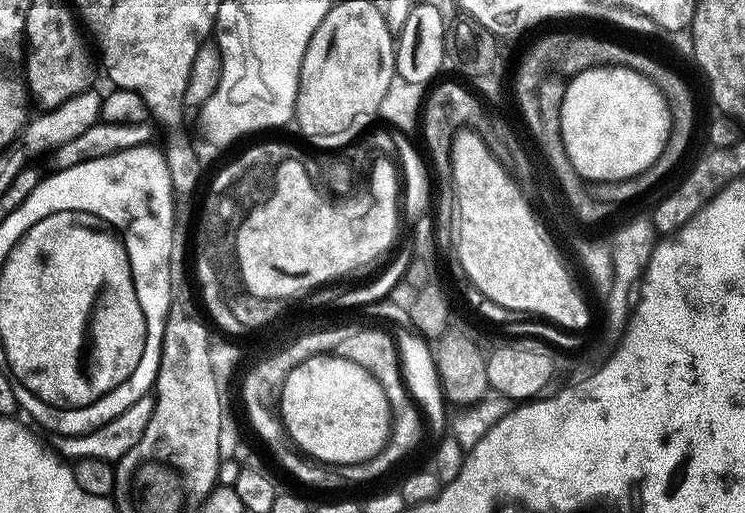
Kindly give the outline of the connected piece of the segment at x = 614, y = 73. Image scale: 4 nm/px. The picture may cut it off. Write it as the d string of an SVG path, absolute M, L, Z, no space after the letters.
M622 67L591 68L570 80L565 94L565 137L566 144L572 147L572 157L569 158L569 162L571 162L572 166L576 169L577 175L585 181L625 180L626 178L636 176L642 170L649 168L662 154L663 148L668 142L668 134L674 127L672 113L668 111L668 103L664 101L664 95L661 94L660 89L657 88L652 81L647 80L641 72L635 72L629 68Z

